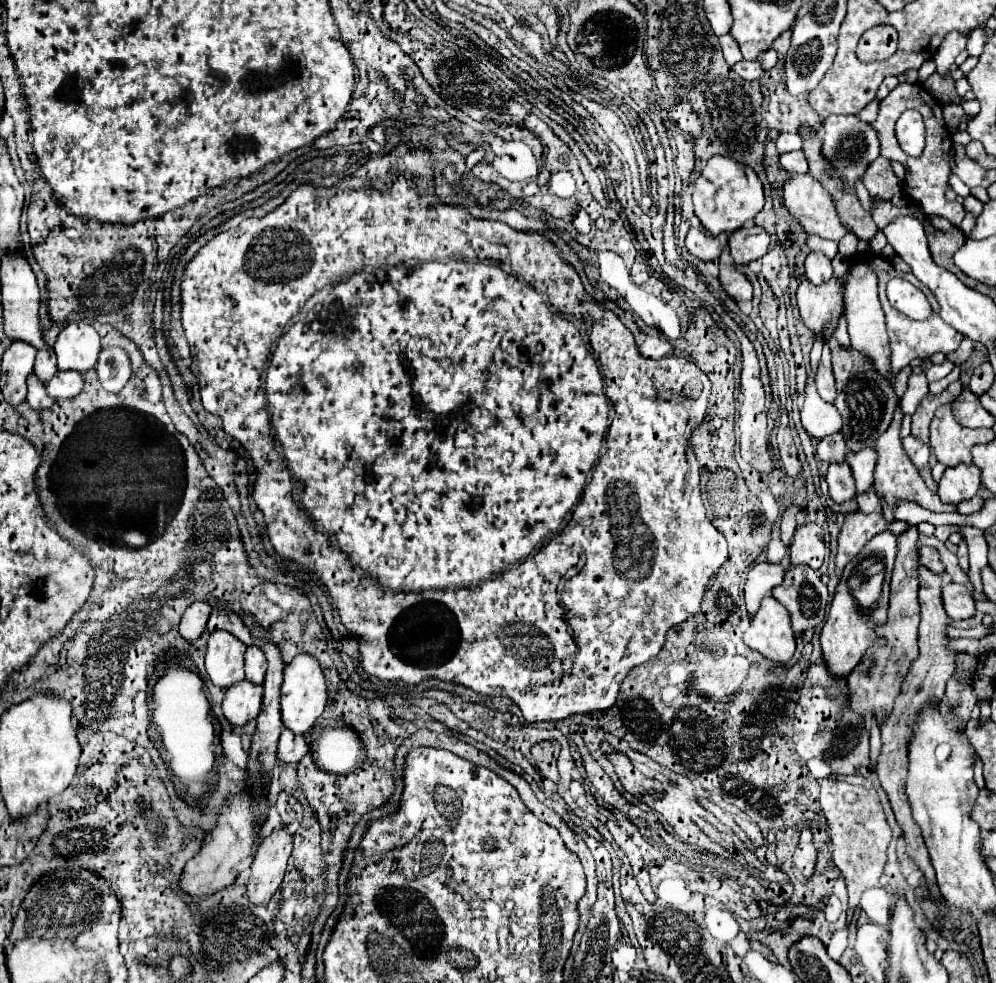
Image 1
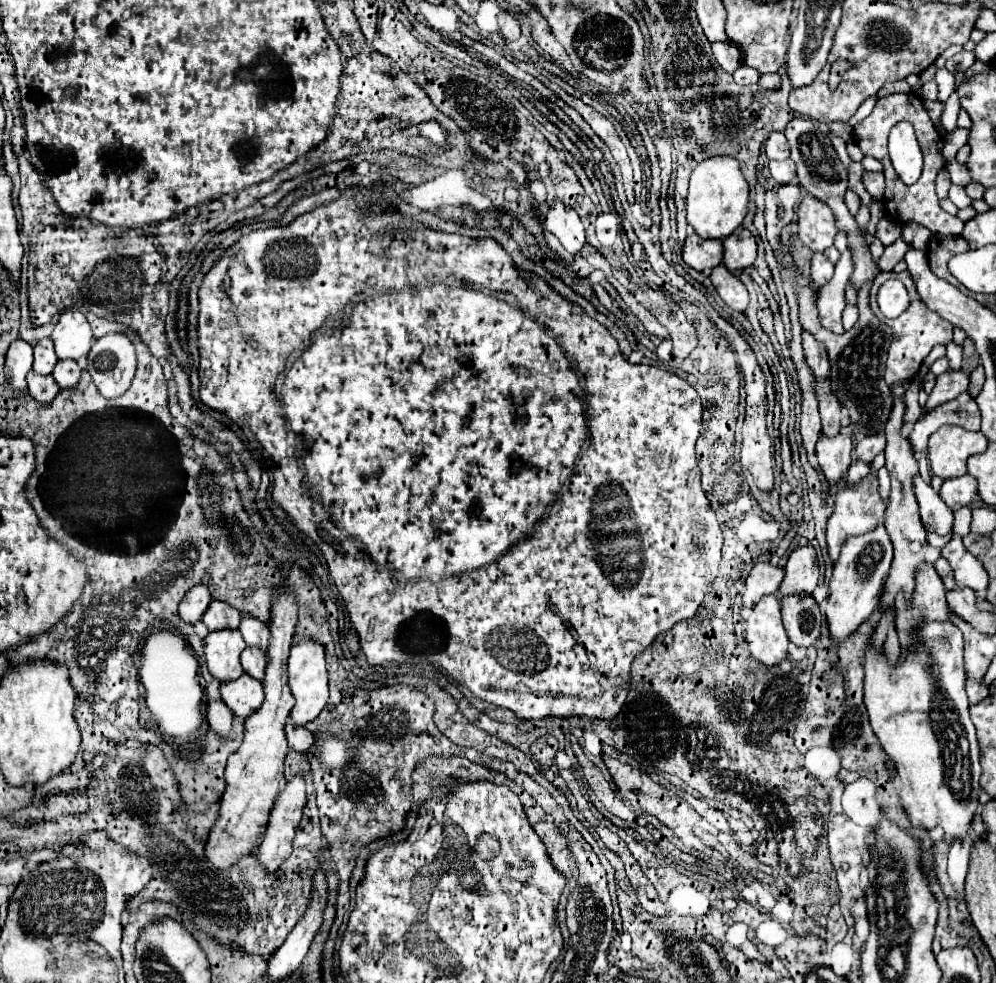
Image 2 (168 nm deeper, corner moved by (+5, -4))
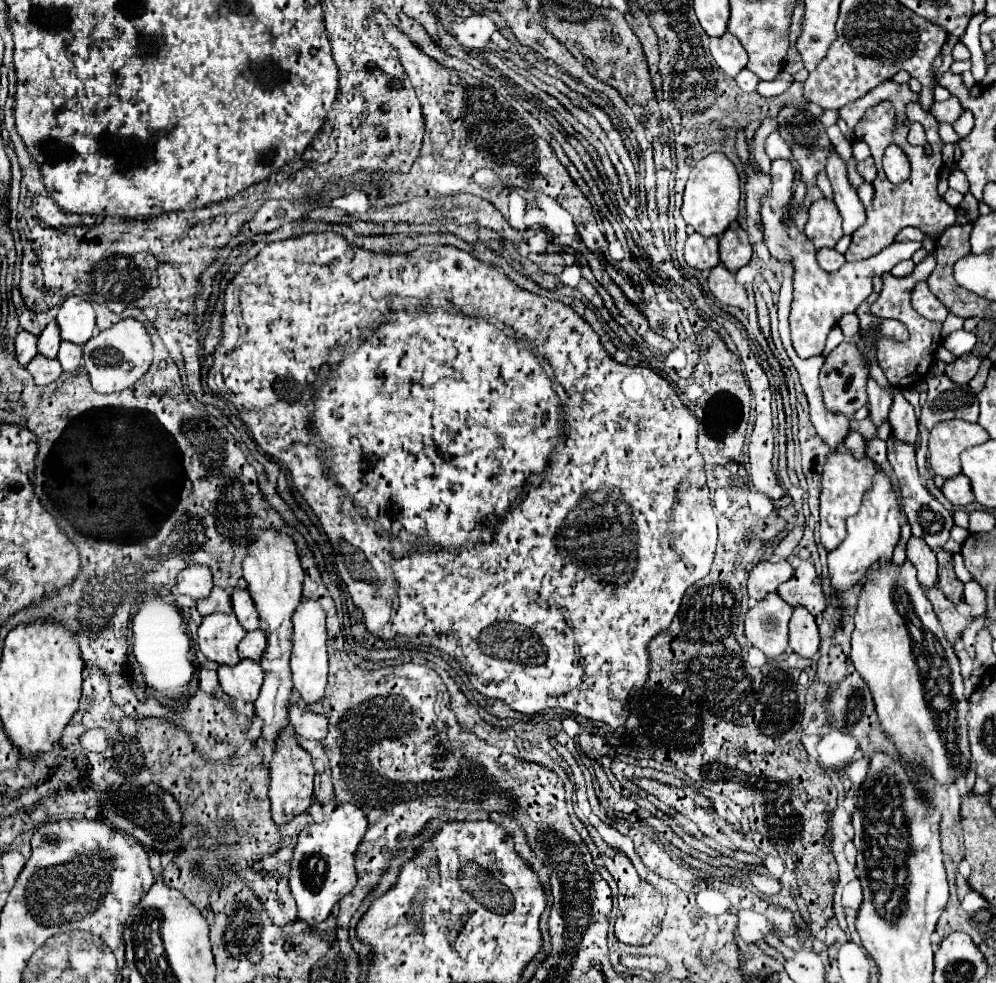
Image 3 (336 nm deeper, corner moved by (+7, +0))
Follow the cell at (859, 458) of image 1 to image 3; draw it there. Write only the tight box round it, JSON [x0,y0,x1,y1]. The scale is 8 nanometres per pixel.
[868,379,892,427]

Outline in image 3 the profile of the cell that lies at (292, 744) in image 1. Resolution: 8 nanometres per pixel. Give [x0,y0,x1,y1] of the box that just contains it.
[290,705,328,741]

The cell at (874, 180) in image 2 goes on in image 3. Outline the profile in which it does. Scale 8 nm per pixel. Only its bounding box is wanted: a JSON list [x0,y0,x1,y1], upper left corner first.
[856,157,876,183]

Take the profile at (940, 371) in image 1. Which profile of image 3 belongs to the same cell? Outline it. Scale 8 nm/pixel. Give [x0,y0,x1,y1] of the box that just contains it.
[944,329,976,357]

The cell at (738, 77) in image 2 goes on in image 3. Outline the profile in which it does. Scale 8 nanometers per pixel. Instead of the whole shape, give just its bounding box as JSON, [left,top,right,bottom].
[736,69,758,91]

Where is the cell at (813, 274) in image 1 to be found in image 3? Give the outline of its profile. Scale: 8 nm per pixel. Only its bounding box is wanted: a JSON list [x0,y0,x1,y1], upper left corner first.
[816,249,846,273]

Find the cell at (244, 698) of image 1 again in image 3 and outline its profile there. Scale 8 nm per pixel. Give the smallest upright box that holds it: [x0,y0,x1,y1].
[218,661,262,703]

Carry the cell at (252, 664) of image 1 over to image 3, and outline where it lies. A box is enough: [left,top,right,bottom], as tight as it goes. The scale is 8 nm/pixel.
[238,631,266,663]

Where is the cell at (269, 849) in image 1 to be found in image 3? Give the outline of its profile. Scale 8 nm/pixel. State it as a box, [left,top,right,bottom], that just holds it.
[270,733,314,825]

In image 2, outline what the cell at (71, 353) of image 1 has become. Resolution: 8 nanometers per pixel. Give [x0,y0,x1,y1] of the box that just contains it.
[52,309,92,359]

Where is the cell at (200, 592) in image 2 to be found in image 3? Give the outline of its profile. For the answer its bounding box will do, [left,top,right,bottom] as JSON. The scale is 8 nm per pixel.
[176,565,212,601]

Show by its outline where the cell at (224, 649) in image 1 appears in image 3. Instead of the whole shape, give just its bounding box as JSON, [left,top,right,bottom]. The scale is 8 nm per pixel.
[198,613,246,667]

